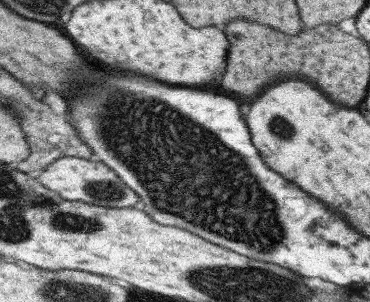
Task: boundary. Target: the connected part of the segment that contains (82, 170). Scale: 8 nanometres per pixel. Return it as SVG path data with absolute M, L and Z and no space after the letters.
M63 156L53 160L42 172L37 174L42 186L56 192L66 201L82 201L96 206L110 206L110 208L126 208L134 206L140 198L136 193L122 184L109 166L100 160L81 159L76 156Z

